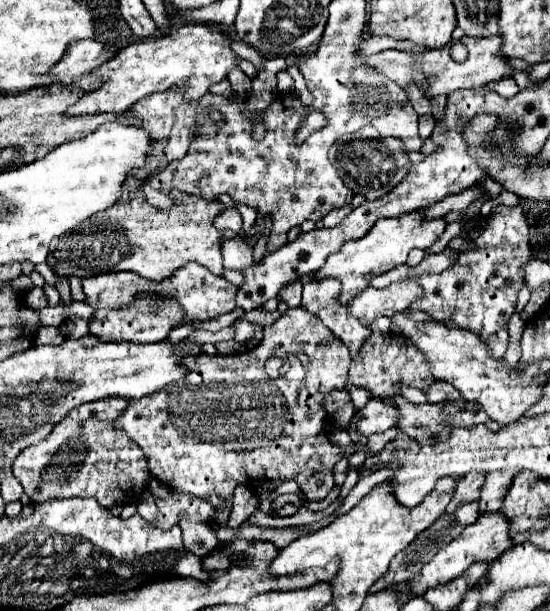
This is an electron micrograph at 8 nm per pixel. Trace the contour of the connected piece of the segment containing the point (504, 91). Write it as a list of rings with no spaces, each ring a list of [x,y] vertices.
[[[512,78],[502,79],[498,82],[491,82],[482,86],[482,88],[485,90],[494,90],[505,98],[511,98],[520,91],[520,88]]]

